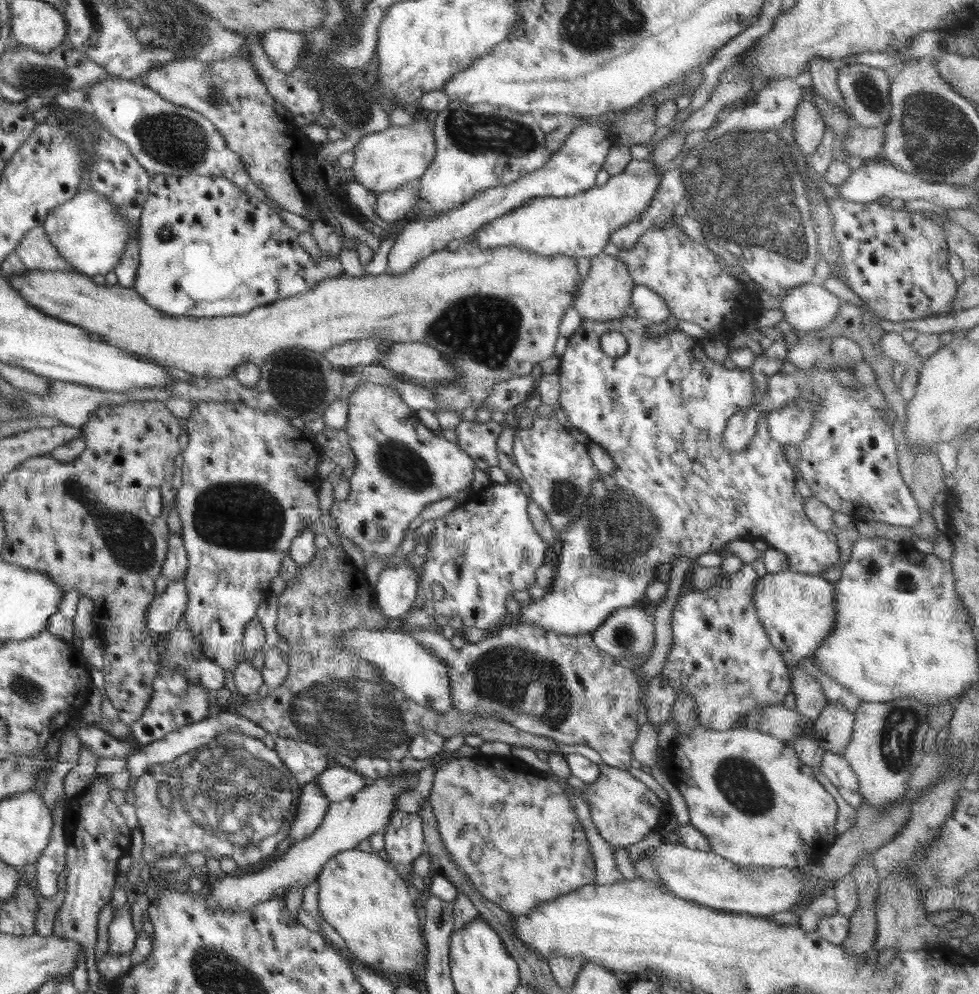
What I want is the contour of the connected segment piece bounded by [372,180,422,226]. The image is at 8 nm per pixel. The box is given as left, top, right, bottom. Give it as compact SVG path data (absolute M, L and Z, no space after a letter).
M417 180L409 182L396 190L388 190L378 193L373 200L372 206L374 214L392 225L404 218L404 214L410 212L416 204L420 204L419 190L417 190Z

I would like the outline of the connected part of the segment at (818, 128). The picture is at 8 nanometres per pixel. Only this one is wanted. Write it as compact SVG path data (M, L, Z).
M802 98L793 116L793 137L804 156L815 151L823 139L825 129L818 107L811 100Z

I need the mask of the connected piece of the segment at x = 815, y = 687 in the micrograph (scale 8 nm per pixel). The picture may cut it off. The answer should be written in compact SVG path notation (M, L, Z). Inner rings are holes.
M800 667L793 670L791 683L791 692L795 694L795 709L814 722L828 703L821 684Z

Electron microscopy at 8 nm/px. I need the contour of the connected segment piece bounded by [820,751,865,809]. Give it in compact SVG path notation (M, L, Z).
M825 751L820 769L836 786L836 790L848 804L858 809L865 802L863 794L859 791L857 774L853 772L849 762L841 754Z

